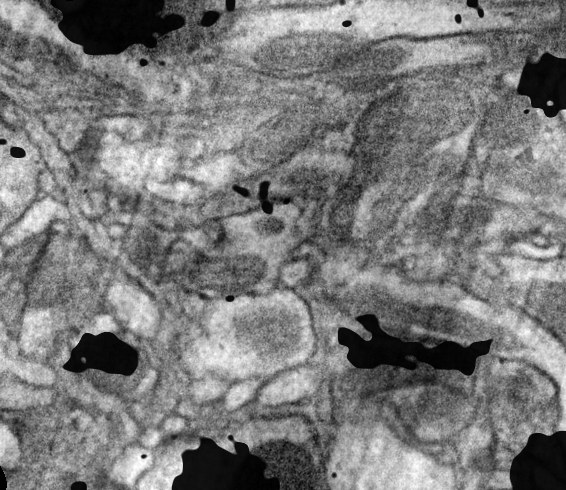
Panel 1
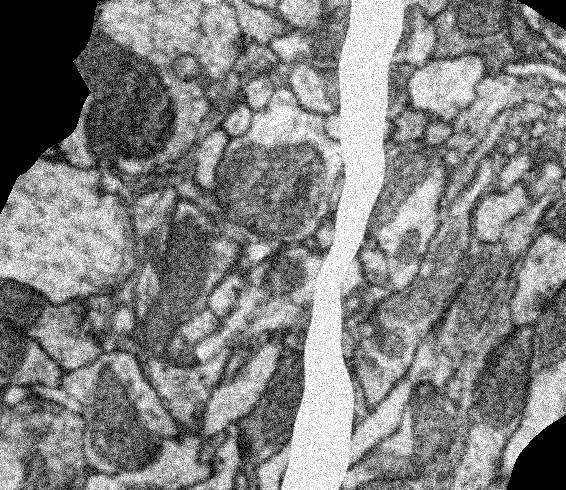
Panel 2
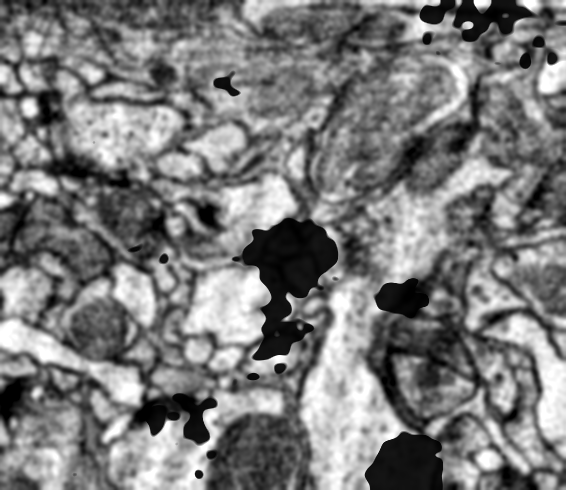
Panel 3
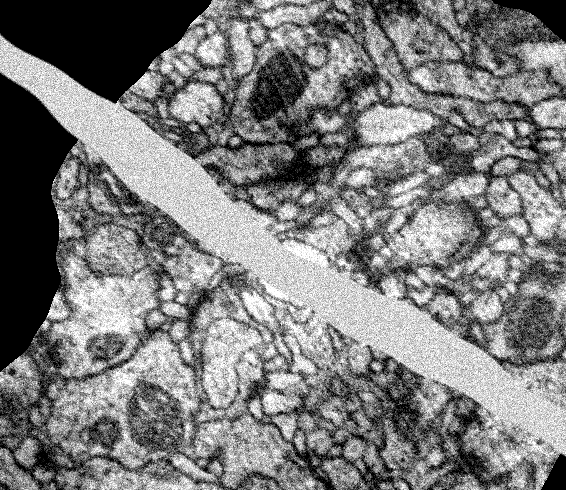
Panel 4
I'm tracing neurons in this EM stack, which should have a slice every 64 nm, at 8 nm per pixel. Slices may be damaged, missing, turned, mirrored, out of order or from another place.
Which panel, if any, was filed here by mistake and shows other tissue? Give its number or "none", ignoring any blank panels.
4

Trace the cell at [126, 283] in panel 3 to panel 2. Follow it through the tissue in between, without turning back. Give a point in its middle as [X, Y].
[443, 87]

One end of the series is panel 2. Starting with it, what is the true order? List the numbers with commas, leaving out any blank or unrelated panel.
2, 1, 3

